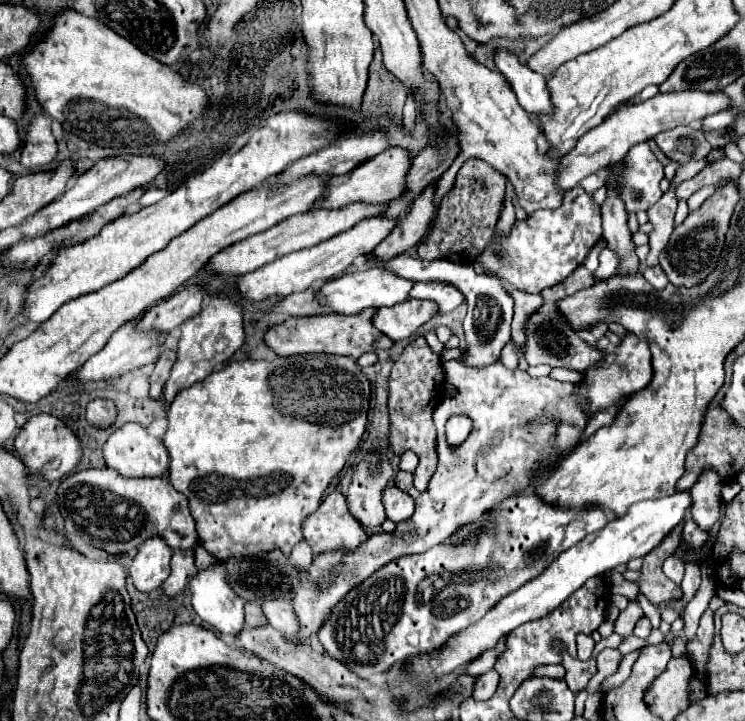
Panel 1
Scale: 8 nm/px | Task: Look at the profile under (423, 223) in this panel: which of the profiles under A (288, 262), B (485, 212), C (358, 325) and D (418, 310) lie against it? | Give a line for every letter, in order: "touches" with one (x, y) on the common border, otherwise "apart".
A: touches (385, 236)
B: touches (433, 219)
C: apart
D: apart

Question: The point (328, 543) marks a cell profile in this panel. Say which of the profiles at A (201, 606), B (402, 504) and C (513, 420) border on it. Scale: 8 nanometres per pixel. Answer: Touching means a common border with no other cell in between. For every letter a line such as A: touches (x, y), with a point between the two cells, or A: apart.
A: apart
B: apart
C: touches (343, 550)

